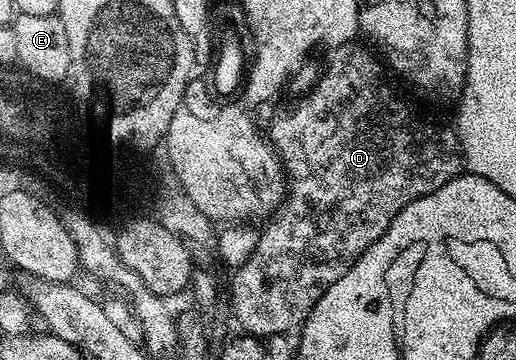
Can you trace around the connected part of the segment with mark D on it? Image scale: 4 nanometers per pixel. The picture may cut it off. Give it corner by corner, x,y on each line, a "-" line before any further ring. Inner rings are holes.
351,41
329,52
330,64
319,74
317,83
322,89
330,89
330,139
320,141
314,151
304,149
304,177
298,179
296,173
288,176
289,194
284,204
265,224
266,229
261,230
252,257
233,272
230,307
241,330
255,337
297,332
316,301
386,232
400,209
463,174
457,130
449,131
441,122
417,119
414,107
407,100
405,103
386,80
387,72
379,56
366,47
-
356,107
360,107
360,119
352,121
352,115
356,115
352,111
358,111

